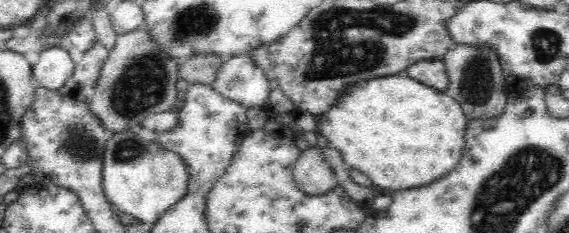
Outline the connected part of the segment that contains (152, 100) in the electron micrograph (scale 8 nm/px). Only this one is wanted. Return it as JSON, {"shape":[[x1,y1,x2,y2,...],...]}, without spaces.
{"shape":[[138,27,128,34,120,34,116,49,109,54,102,72,98,86,94,88,94,93,90,94,90,109,98,115,106,128,115,128,118,132,130,129,136,124,144,122,144,118,158,114,158,112,168,112,175,110,176,102,182,95,176,89,178,82,178,72,180,70,181,59,170,57,160,44,157,44,152,37,152,33,146,27]]}

